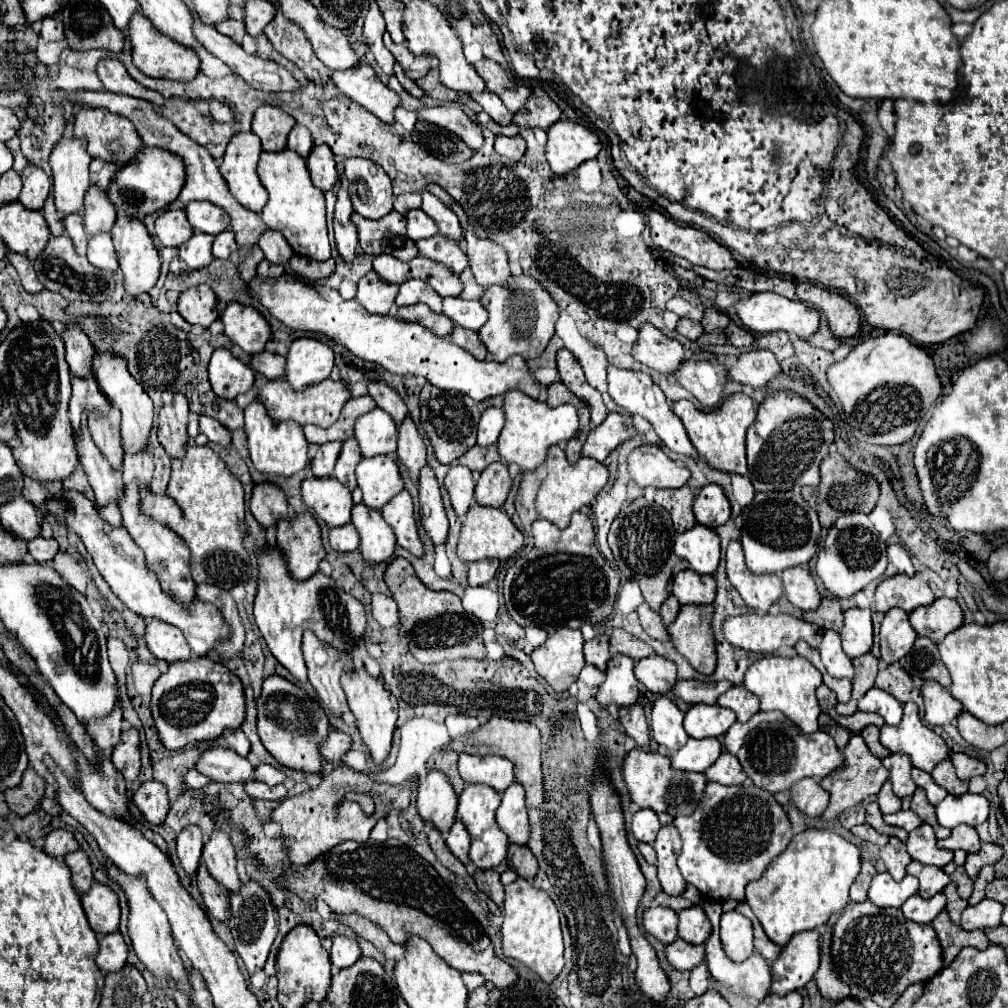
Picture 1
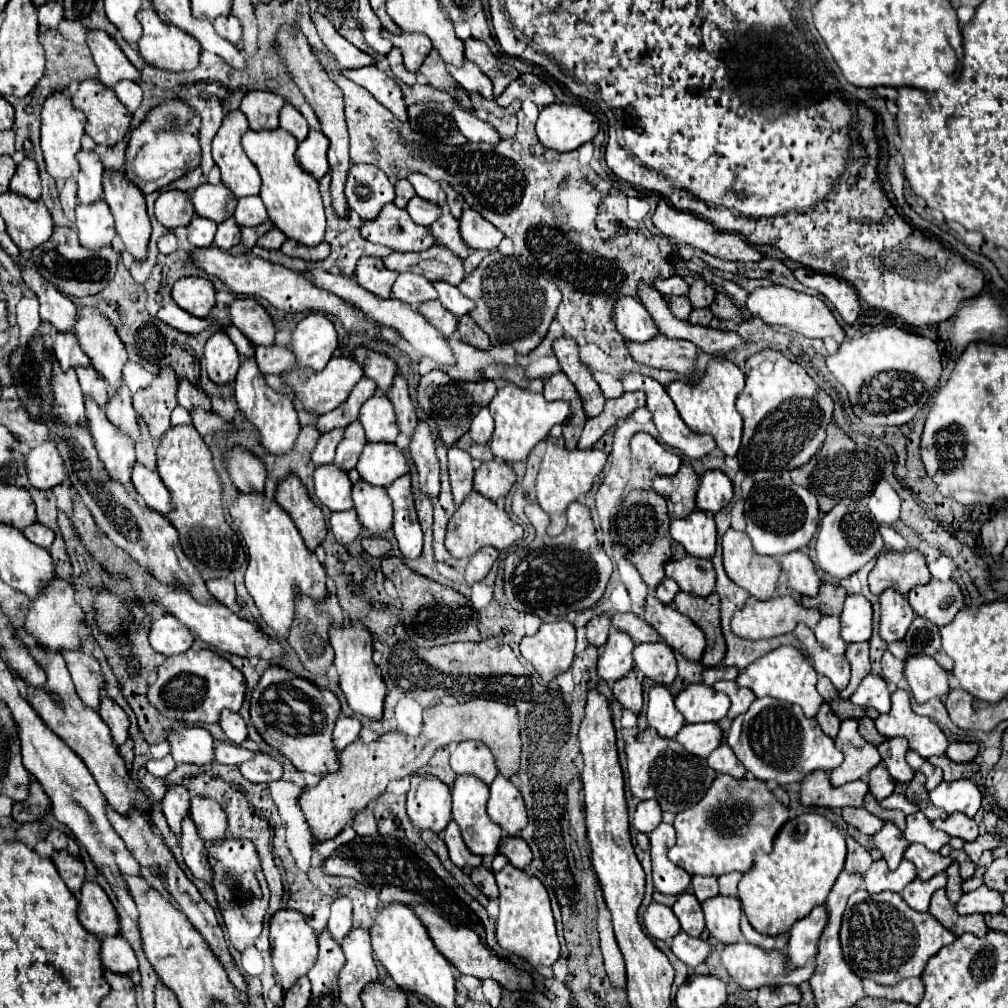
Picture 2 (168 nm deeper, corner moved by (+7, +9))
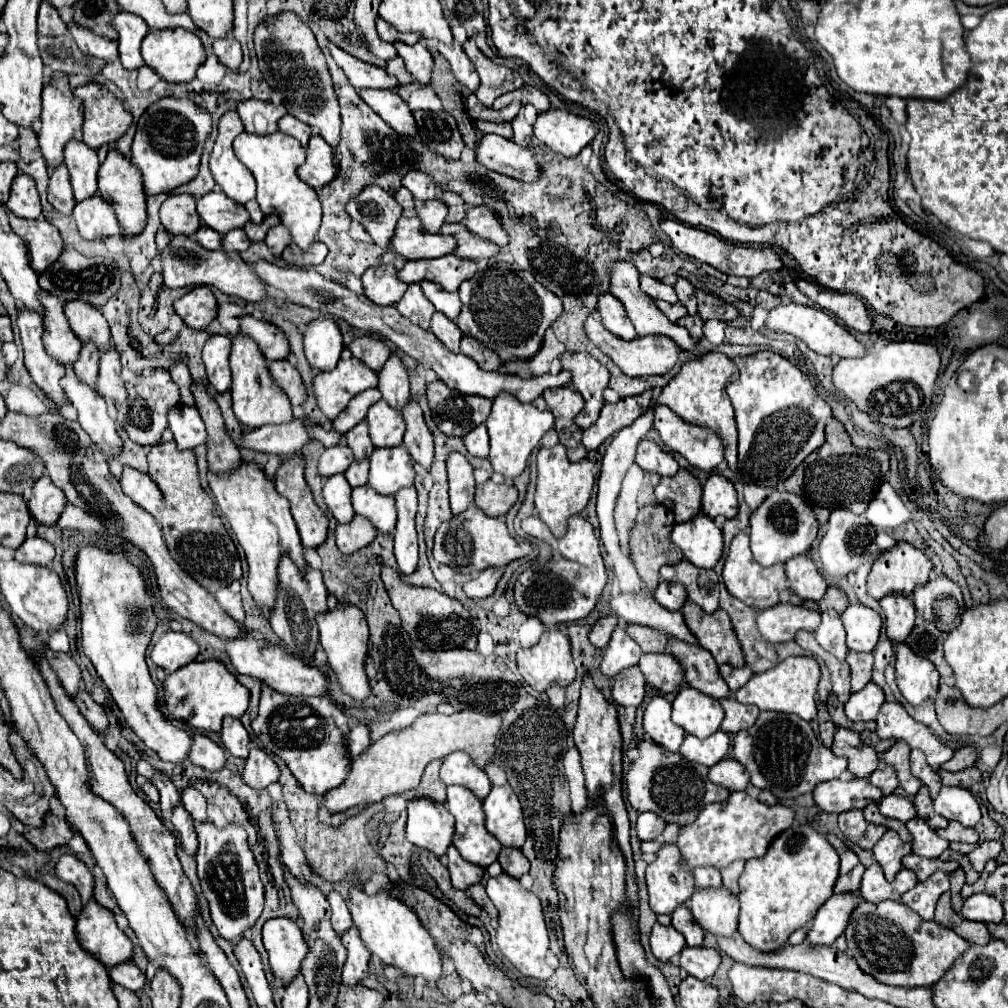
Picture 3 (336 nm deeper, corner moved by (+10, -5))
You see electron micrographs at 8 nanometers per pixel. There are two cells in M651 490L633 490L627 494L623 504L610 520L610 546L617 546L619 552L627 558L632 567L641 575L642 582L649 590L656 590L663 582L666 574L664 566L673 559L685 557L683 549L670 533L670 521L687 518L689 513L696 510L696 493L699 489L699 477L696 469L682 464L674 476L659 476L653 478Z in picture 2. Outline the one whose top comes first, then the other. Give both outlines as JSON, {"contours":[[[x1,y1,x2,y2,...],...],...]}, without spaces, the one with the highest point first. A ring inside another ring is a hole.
{"contours":[[[682,464,674,476,656,475,652,488,665,498,670,521,687,518,689,513,696,510,699,477,692,466]],[[633,490,627,494,615,514,615,518,610,520,611,533,610,546,617,546,619,552,627,558,632,567,635,567,641,575,642,582,647,584,649,590,656,590,657,586,663,582,666,574,664,566,673,559,685,557,686,550,683,549,670,533,670,516,666,500,661,494,651,490]]]}

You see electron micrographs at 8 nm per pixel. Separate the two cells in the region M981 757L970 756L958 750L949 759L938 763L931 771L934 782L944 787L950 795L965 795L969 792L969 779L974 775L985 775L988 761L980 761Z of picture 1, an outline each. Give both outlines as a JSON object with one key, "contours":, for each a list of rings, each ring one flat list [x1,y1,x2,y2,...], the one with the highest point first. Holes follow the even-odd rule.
{"contours":[[[958,750,949,756,955,768,956,776,960,780,969,781,974,775,985,775,987,770,988,761,980,761,981,757,970,756,967,753]],[[950,759,938,763,931,771,931,777,940,787,944,787,950,795,965,795,969,792,969,781,960,780,956,776,954,765]]]}

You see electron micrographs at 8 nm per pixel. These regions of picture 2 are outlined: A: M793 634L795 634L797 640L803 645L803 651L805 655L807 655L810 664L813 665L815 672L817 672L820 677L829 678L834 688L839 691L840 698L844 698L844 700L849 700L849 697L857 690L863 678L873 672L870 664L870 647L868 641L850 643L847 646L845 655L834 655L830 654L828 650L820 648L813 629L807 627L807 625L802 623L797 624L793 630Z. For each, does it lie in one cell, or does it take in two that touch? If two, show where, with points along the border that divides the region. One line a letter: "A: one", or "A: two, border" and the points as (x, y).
A: two, border (845, 655), (849, 665), (849, 680), (844, 688), (839, 691)

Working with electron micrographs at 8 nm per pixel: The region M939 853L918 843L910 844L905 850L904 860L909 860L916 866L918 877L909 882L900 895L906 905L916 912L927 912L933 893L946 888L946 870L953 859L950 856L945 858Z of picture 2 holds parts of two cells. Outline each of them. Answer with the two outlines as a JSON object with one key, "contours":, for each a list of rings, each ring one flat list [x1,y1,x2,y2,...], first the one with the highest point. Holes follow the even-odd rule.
{"contours":[[[910,844,904,853,904,860,912,862,917,869,917,876,923,880,930,880,936,874,947,870,953,862,950,856,943,857,940,852,926,849,922,844]],[[946,871,936,874,930,880,923,881,919,877,909,882,903,891,901,897,916,912,925,913,929,910,930,900,935,891,940,888,945,889,947,884]]]}

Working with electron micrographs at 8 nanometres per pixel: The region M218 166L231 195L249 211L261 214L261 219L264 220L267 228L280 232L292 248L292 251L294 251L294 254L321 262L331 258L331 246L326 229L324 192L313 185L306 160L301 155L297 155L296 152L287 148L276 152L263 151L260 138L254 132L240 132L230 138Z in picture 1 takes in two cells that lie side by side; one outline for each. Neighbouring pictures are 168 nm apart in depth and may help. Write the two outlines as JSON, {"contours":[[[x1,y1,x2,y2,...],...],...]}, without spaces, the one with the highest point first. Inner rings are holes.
{"contours":[[[240,132,230,138,225,153,218,163,219,171,225,179,231,195,238,200,240,205,253,213,259,214,261,214,269,199,268,191,260,182,257,172,258,160,261,154,263,154,263,150,260,138,254,132]],[[287,148,276,152,263,151,258,160,257,172,269,195,261,212,261,219,267,228,280,232,294,254,321,262,330,259,324,192,313,185,306,160]]]}

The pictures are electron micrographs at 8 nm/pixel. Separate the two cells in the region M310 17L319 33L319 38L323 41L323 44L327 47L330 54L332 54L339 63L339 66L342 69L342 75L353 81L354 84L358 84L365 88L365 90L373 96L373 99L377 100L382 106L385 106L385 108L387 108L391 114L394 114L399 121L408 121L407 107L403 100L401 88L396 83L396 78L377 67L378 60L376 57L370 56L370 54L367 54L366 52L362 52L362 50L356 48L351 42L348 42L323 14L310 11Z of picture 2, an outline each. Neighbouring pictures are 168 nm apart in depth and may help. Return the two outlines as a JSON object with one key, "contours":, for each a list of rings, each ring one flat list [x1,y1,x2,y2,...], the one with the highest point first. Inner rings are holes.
{"contours":[[[310,11,310,17,319,33,319,38,330,54,335,57,341,69,361,68,378,64,376,57,362,52,351,42,348,42,323,14]],[[377,65,342,69,341,73,354,84,365,88,373,96,373,99,385,106,399,121,408,121,403,93,396,83,396,78,391,74,380,70]]]}

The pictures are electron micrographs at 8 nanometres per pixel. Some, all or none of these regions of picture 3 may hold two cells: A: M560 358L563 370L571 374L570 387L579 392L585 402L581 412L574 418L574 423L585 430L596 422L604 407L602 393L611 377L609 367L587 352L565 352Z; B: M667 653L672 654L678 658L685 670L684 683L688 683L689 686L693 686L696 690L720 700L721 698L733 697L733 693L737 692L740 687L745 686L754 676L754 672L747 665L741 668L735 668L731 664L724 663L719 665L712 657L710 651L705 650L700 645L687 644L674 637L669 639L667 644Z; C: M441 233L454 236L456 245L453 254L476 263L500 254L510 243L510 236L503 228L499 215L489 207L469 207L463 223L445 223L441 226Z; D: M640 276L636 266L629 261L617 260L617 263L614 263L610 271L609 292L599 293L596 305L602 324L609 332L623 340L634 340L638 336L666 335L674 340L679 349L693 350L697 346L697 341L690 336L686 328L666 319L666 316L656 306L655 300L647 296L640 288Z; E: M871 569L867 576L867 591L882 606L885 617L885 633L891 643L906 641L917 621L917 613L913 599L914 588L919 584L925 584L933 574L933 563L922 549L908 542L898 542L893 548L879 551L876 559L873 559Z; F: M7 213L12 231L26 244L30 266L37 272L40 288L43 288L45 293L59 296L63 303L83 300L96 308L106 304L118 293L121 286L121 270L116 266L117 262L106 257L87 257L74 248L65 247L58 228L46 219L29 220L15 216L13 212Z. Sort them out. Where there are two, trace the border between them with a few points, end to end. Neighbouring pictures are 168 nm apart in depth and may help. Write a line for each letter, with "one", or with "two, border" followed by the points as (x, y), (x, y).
A: one
B: two, border (719, 665), (720, 674), (732, 693)
C: two, border (463, 222), (476, 235), (488, 239), (503, 249)
D: two, border (608, 292), (622, 304), (627, 317), (638, 335)
E: two, border (910, 597), (890, 593), (879, 601)
F: two, border (65, 247), (53, 262), (38, 275)

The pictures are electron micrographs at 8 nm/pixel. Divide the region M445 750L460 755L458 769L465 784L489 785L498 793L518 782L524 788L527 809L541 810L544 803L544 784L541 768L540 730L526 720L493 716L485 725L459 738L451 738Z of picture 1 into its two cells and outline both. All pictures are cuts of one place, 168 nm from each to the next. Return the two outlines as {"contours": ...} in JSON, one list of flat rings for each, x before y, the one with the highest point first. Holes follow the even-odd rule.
{"contours":[[[493,716,485,725,479,725,475,731,469,732,459,738,451,738,445,745,445,750,456,753,476,755,500,755,506,757,513,764,515,782,520,783,525,791,527,809,541,810,544,803,544,784,541,768,541,736,540,730,526,720,515,720]],[[459,753,458,769,465,784,489,785,498,793,515,783,513,764,500,755]]]}

